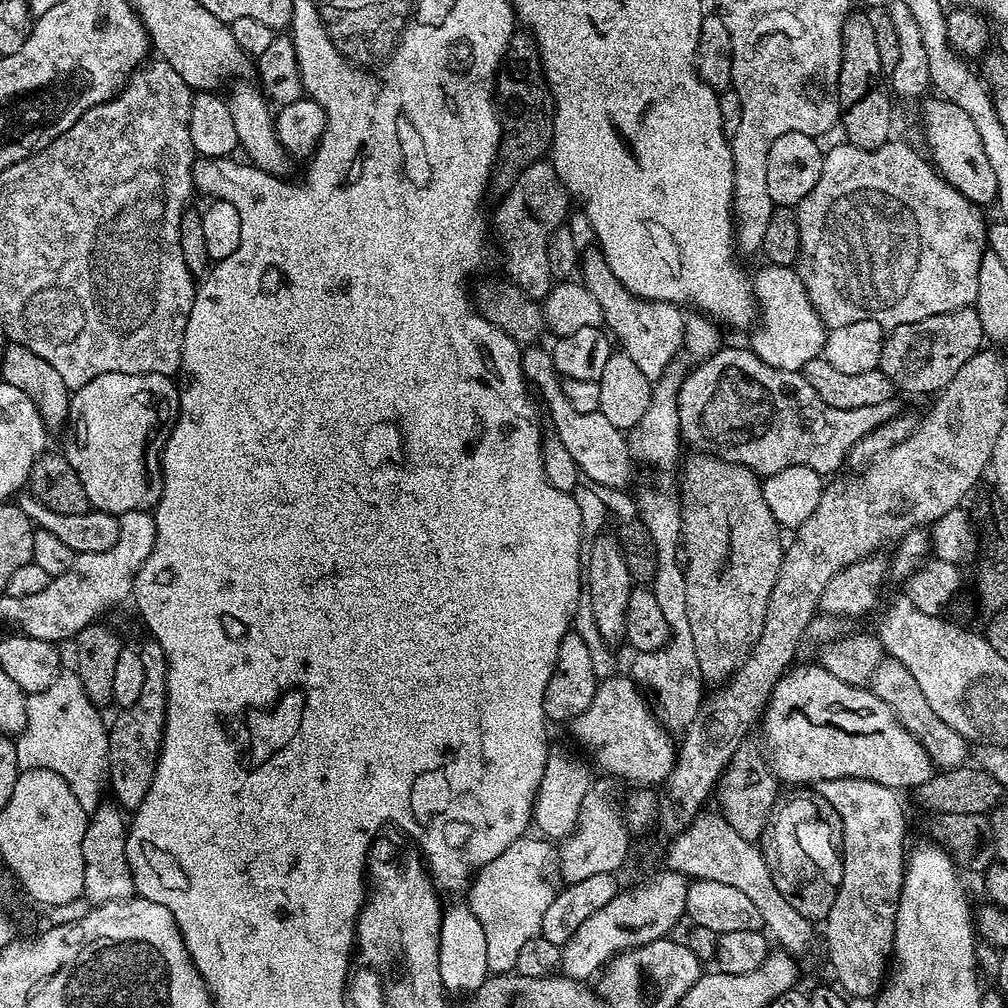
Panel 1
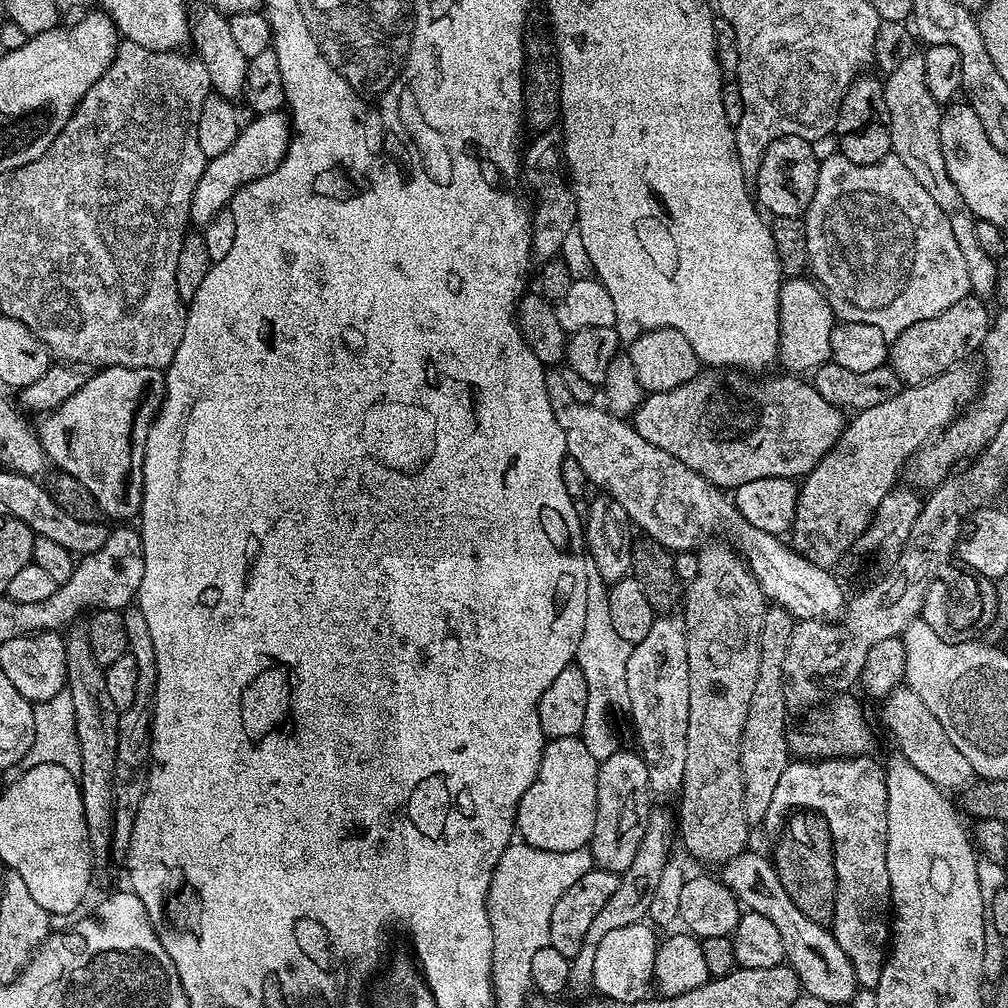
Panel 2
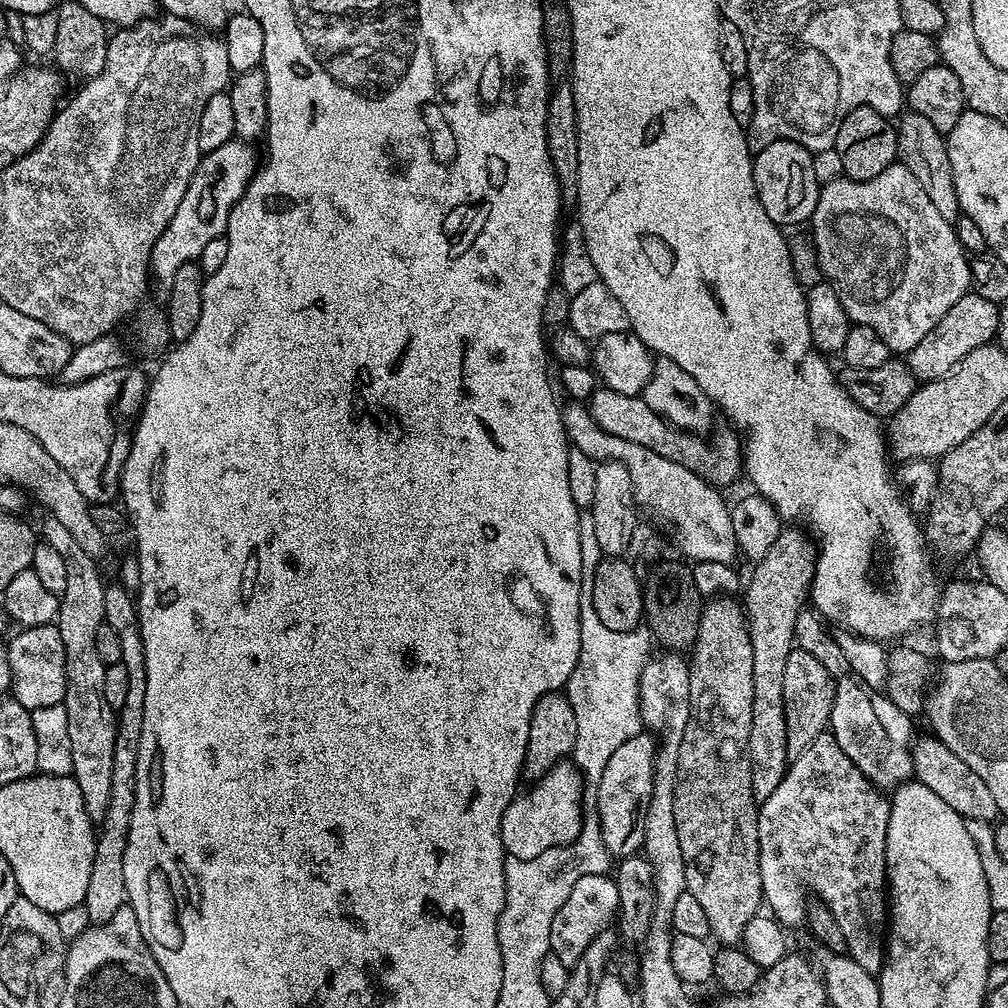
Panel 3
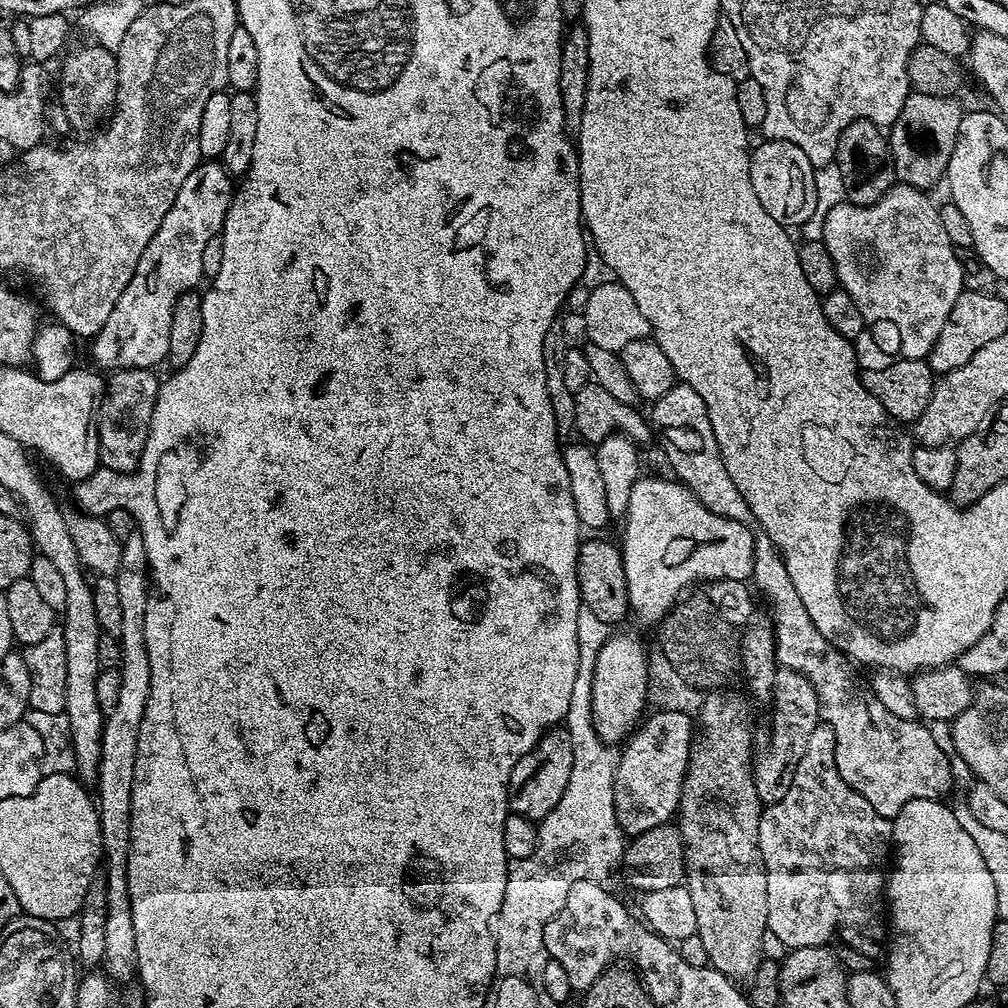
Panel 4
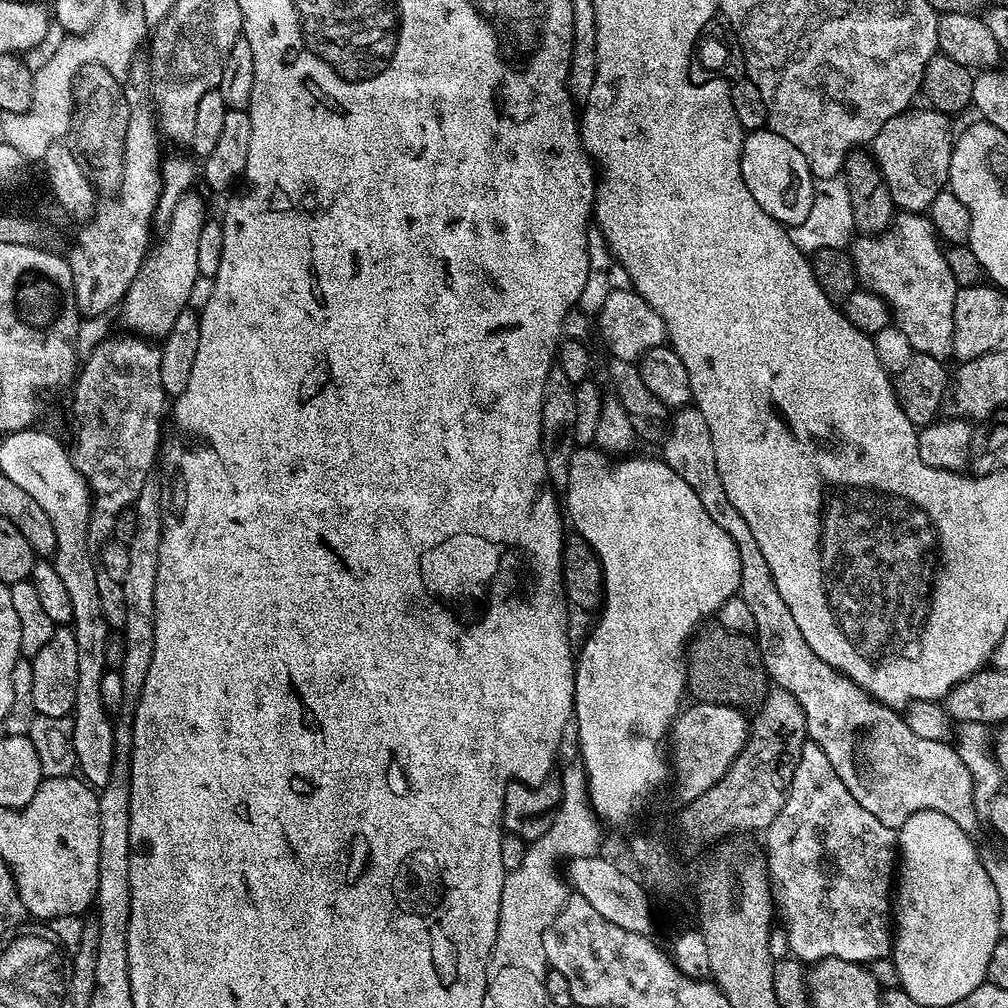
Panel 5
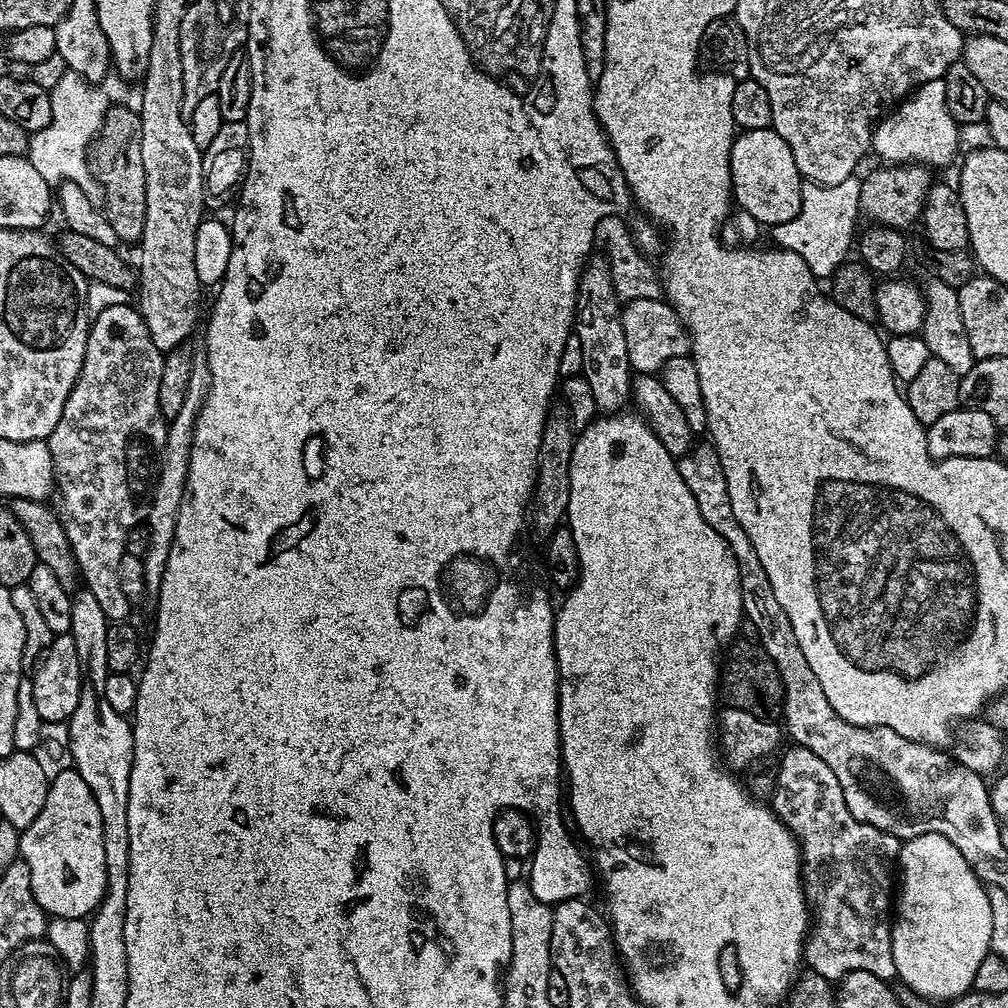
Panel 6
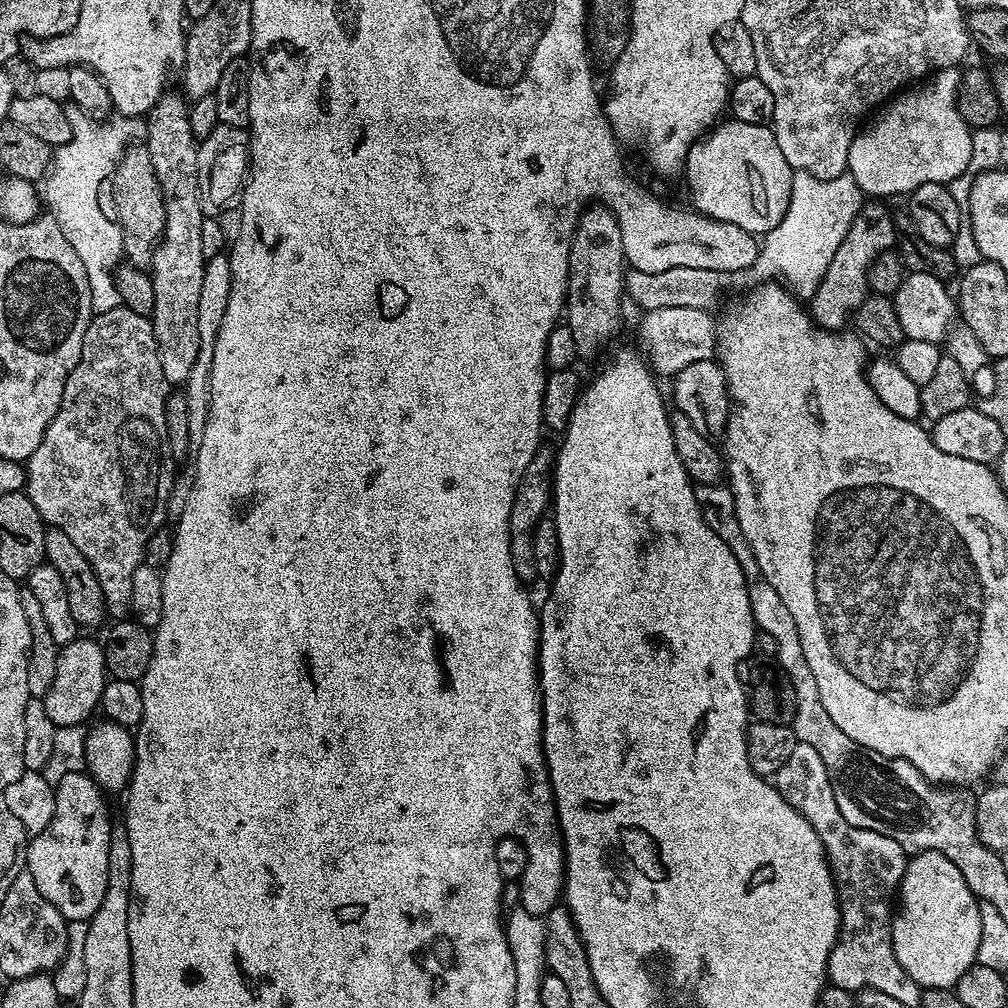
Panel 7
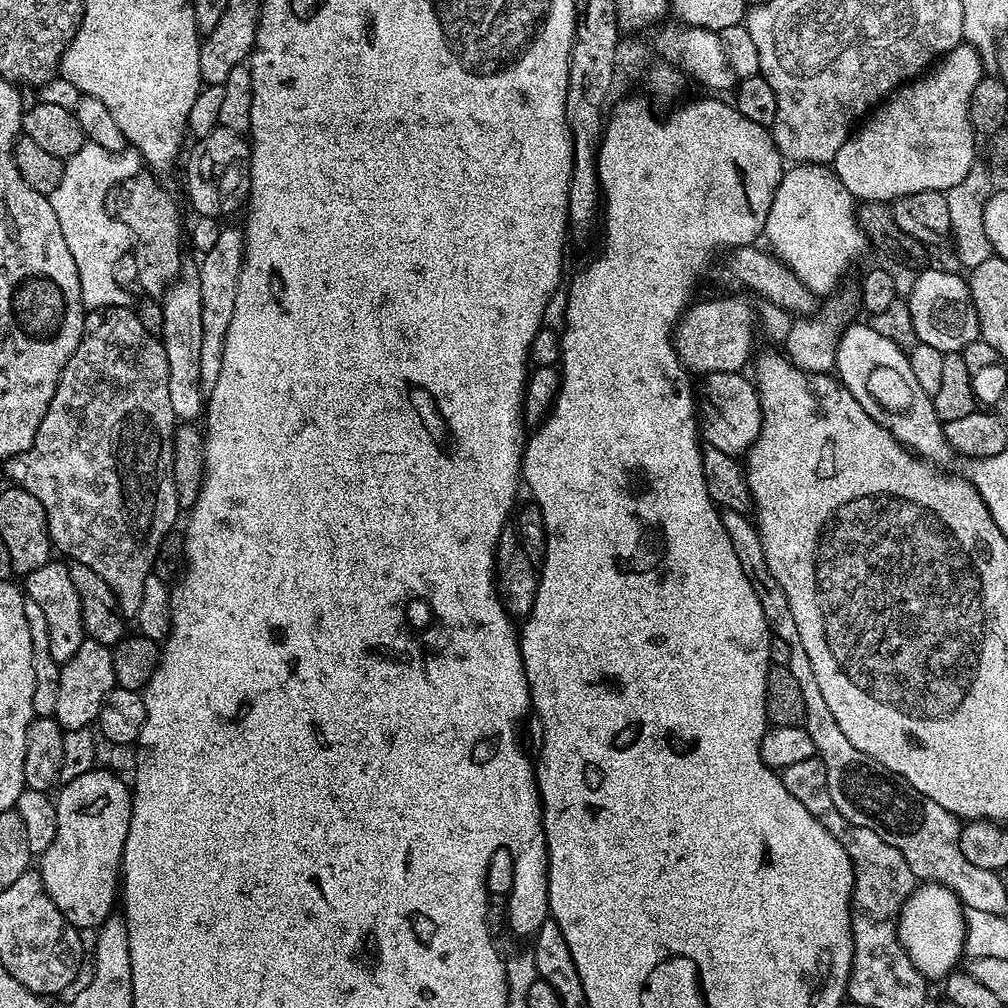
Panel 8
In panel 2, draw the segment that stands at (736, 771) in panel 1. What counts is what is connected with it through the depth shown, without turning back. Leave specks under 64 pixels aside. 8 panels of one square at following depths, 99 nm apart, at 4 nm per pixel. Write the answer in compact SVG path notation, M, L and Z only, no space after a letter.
M772 606L764 615L762 638L760 639L760 665L758 682L754 682L754 695L750 698L750 710L746 714L746 726L742 730L740 761L744 779L744 801L749 825L763 821L766 810L770 810L770 798L778 786L778 778L788 769L790 749L788 747L788 715L790 709L784 697L784 659L786 646L790 646L790 634L794 617L785 608Z

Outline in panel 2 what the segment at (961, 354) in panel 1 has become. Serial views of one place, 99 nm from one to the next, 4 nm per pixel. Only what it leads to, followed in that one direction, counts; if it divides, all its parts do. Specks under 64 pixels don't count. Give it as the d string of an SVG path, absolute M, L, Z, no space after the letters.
M975 294L964 296L950 310L914 326L906 326L898 334L888 349L888 364L899 378L901 385L911 386L933 380L938 374L951 372L967 358L971 352L979 353L984 347L984 339L990 327L990 311L983 299Z

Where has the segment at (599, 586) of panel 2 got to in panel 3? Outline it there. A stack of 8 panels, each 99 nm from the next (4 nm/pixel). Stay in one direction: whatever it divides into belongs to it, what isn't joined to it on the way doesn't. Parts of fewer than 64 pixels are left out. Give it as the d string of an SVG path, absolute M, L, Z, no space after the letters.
M590 510L580 513L578 550L582 550L580 649L574 674L570 674L566 685L566 695L578 721L578 738L572 747L571 759L584 778L598 778L606 770L606 762L610 762L614 750L644 728L640 717L640 672L650 659L654 641L644 626L629 632L608 629L602 618L598 618L598 610L594 610L594 570L598 570L605 555L598 546L594 514Z

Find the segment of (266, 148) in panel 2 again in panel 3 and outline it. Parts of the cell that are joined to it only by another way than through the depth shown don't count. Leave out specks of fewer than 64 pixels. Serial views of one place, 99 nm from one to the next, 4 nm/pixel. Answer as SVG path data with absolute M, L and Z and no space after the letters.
M233 138L201 157L194 170L194 178L190 178L190 186L186 186L186 195L178 210L174 210L174 218L170 218L170 226L162 230L158 242L152 247L150 264L155 279L157 276L164 282L171 282L181 266L199 261L206 242L225 235L230 210L238 198L242 198L256 174L258 154L256 156L251 148L249 143Z

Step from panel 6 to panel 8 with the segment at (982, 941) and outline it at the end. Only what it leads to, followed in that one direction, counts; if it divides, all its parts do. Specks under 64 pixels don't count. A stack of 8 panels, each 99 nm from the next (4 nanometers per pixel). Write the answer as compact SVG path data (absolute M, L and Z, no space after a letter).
M924 882L908 895L900 911L898 925L900 944L906 950L910 962L925 978L947 977L957 967L960 956L965 955L966 912L956 893L945 884Z

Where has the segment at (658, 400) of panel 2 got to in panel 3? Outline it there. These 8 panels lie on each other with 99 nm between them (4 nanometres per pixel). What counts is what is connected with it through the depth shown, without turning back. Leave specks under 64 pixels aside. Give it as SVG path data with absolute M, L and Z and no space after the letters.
M600 386L586 401L586 407L597 426L606 434L617 435L628 442L636 442L649 447L656 454L683 463L704 480L715 486L732 484L742 472L742 440L735 431L720 432L712 440L712 445L699 444L695 435L681 432L672 427L650 408L640 396L618 394L614 390Z

